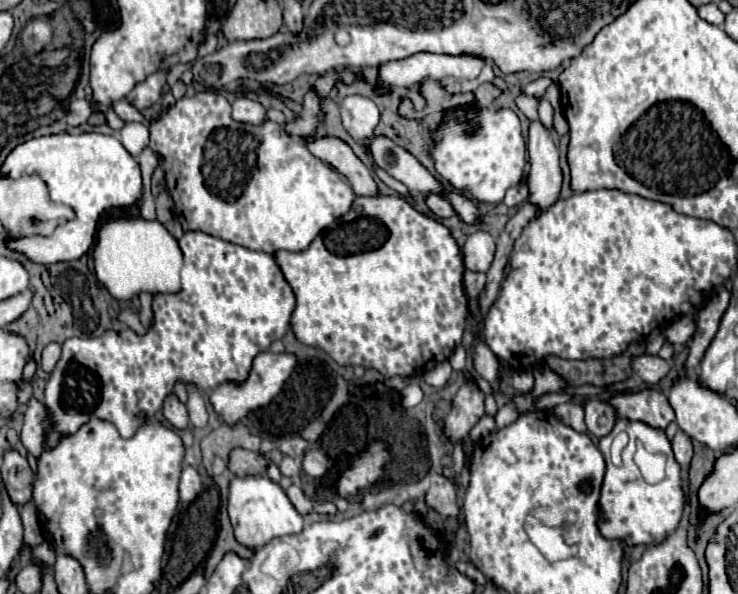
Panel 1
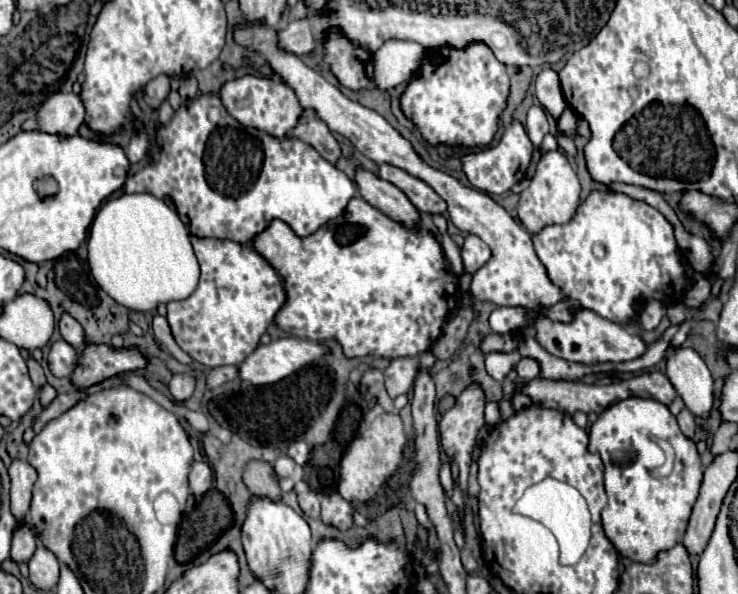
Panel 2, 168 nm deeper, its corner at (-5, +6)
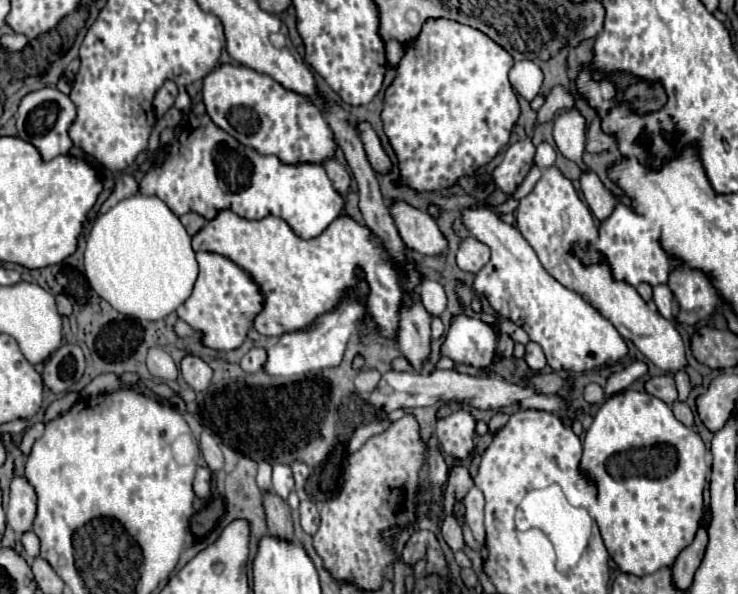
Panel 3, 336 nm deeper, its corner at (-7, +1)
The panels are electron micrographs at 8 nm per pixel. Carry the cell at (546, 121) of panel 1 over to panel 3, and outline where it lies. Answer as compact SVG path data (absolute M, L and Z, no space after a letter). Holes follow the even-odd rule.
M547 142L539 144L537 152L535 152L535 164L539 168L549 168L549 166L553 166L553 162L555 162L555 150Z

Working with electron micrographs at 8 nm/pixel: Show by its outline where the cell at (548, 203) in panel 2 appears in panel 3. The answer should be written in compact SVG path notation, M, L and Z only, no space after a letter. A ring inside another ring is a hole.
M555 166L543 168L543 176L537 186L531 190L531 194L519 200L515 224L521 236L535 250L543 268L565 288L579 292L601 316L605 316L617 328L625 340L631 340L637 350L645 354L655 366L665 372L677 372L685 368L685 346L679 332L675 330L675 324L653 310L637 294L635 286L627 286L627 282L615 282L607 262L583 266L583 254L587 254L599 236L597 224L593 222L591 210L579 200L571 180L563 178Z

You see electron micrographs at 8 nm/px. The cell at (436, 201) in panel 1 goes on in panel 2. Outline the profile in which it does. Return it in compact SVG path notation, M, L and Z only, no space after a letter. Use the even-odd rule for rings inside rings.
M381 165L379 167L379 177L393 183L395 187L399 187L419 211L425 211L425 213L447 211L447 203L427 183L423 183L421 179L411 177L403 169L397 169L393 165Z

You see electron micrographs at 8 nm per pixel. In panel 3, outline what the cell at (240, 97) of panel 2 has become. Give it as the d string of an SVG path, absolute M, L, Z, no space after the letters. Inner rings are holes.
M217 64L215 70L203 78L201 96L209 118L241 144L259 150L259 154L275 154L287 164L323 164L327 158L335 158L337 144L321 110L315 110L303 94L283 88L271 76L245 66Z

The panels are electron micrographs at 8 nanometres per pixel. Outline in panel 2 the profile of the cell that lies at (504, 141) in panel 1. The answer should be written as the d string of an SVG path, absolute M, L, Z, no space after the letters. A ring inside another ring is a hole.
M513 121L505 129L503 139L495 145L495 149L485 147L479 151L465 153L461 157L461 165L463 165L463 171L465 171L465 175L473 187L477 187L477 189L481 187L481 191L485 191L485 193L497 193L499 195L499 193L511 191L511 187L525 177L529 161L531 161L531 153L533 153L533 145L527 137L525 127L519 121Z

